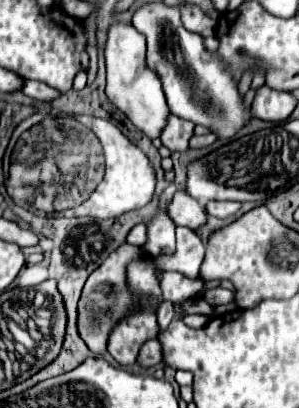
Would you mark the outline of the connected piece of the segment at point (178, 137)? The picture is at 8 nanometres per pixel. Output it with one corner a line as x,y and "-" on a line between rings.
171,115
167,127
161,135
161,143
169,151
187,151
187,141
191,135
193,135
193,123

